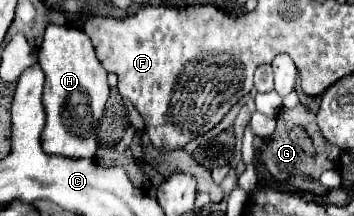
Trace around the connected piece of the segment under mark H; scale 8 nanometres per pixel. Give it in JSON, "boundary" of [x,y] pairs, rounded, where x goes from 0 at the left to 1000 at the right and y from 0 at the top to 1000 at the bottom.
{"boundary":[[[153,111],[136,120],[119,222],[107,241],[107,296],[130,343],[119,444],[119,481],[130,509],[130,574],[119,602],[119,694],[130,713],[186,731],[266,731],[277,685],[266,602],[277,583],[277,546],[294,519],[311,407],[299,380],[299,324],[271,278],[260,194],[249,185],[243,148]]]}

